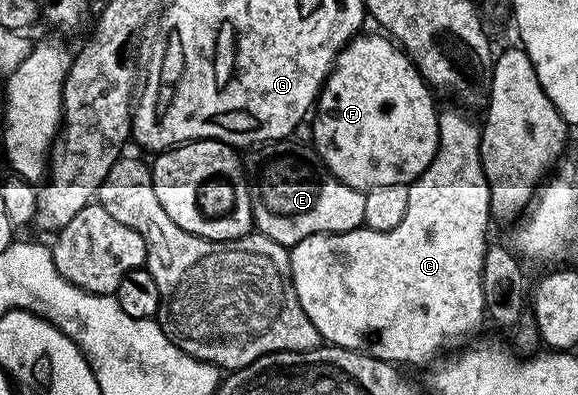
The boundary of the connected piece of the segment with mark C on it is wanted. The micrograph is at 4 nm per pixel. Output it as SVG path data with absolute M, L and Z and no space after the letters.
M456 106L451 107L446 109L445 112L443 109L437 115L438 146L436 147L436 156L430 162L428 169L417 180L412 181L408 185L410 207L406 209L406 214L403 216L402 222L398 222L398 226L394 226L394 230L379 232L378 230L370 230L361 226L349 232L307 236L306 238L302 238L302 242L298 242L290 249L288 257L290 258L290 270L292 271L294 290L298 294L298 302L302 306L306 318L310 318L310 322L314 322L321 341L338 348L349 348L355 352L366 352L369 356L376 356L380 360L395 362L400 366L405 366L404 364L428 363L428 365L431 365L437 359L435 356L443 348L452 348L455 344L460 343L460 345L463 345L469 338L475 337L479 333L476 331L483 324L486 324L482 288L482 260L490 243L490 237L488 237L488 215L492 212L493 185L489 181L486 171L486 160L482 155L482 128L479 128L468 117L471 115L467 111L461 110Z

